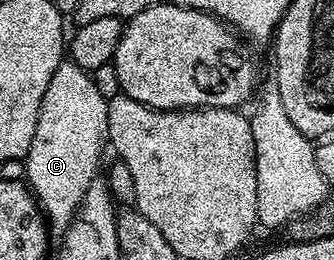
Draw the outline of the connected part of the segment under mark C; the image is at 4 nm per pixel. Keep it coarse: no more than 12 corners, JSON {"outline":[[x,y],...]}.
{"outline":[[61,62],[46,84],[26,182],[53,231],[76,215],[88,134],[108,99]]}

